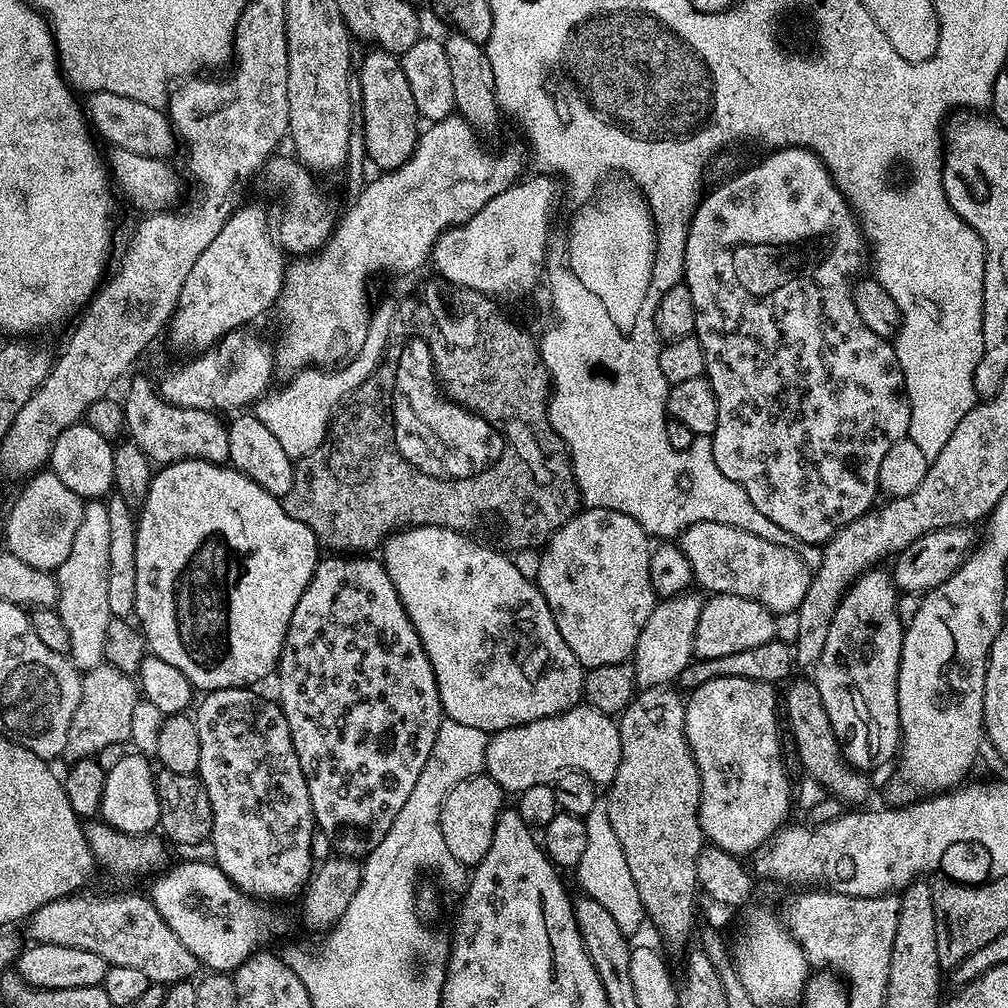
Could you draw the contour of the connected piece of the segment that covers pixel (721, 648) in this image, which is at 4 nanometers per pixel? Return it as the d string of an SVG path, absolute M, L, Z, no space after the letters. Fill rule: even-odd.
M717 592L709 595L704 600L702 614L698 614L698 626L694 630L693 653L699 659L723 658L725 654L735 654L741 650L750 650L753 646L762 646L762 642L770 642L777 639L775 634L776 617L761 602L754 601L750 597L740 597L738 594L726 594Z

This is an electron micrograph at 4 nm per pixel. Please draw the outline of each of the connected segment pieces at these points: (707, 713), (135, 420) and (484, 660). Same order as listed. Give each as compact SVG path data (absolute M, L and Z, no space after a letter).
M714 678L710 682L706 682L702 686L691 689L690 695L687 697L684 713L686 714L686 742L690 746L690 750L694 754L694 762L698 766L698 774L700 775L700 828L704 831L704 839L709 845L726 851L729 855L737 858L751 857L753 854L759 853L764 845L789 823L788 811L792 808L792 788L790 777L784 763L780 757L781 733L776 733L776 704L778 708L778 692L773 685L766 682L758 682L750 678Z
M138 374L131 380L126 396L122 398L122 407L129 439L153 463L163 466L184 459L227 463L230 448L227 423L217 413L169 403L146 375Z
M418 524L399 529L392 533L382 545L382 563L390 574L390 582L394 582L394 590L398 590L398 598L430 658L430 666L434 670L434 678L438 682L438 694L440 704L444 707L445 717L454 722L462 722L462 726L470 726L474 730L482 730L489 734L501 732L507 728L513 728L526 722L534 722L538 718L550 718L562 714L566 710L575 708L581 703L584 694L584 665L578 662L574 650L566 646L562 634L558 634L558 622L554 622L554 614L550 614L550 606L546 598L540 593L540 587L536 585L531 575L523 576L520 568L512 560L507 560L500 552L479 544L476 540L464 536L463 531L455 528L443 528L442 526L430 526Z

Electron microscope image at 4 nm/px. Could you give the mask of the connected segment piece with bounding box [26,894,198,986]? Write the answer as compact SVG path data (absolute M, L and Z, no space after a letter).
M84 895L63 896L54 902L46 902L46 906L33 912L26 921L29 936L27 939L38 944L57 944L58 946L74 946L78 950L90 950L90 954L98 954L98 958L105 960L109 966L130 966L133 970L142 970L142 974L146 974L148 981L153 984L171 986L197 975L198 962L194 954L190 954L190 950L182 946L182 938L178 938L178 934L174 934L174 930L166 926L166 922L160 917L147 895Z

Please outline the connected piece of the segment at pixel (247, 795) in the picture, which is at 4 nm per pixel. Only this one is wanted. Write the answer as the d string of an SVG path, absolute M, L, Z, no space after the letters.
M226 687L226 688L219 688L216 691L207 692L202 696L202 700L195 712L194 710L194 719L196 722L196 729L198 730L198 766L200 767L200 771L198 773L199 778L202 783L204 783L204 789L206 790L206 794L210 798L210 810L212 811L212 834L211 834L211 841L212 845L214 846L214 850L216 851L216 859L215 864L219 866L222 870L222 874L226 874L226 878L230 878L230 882L234 882L240 887L244 893L248 896L255 898L257 901L260 902L268 902L264 900L284 900L287 896L292 896L301 891L304 885L308 883L309 876L312 875L314 871L314 859L312 860L312 832L313 836L314 833L317 831L316 826L316 819L314 818L314 814L312 813L312 807L310 806L310 790L306 786L306 778L302 774L302 766L298 766L298 754L294 754L294 742L290 738L290 726L286 726L286 718L285 715L282 714L282 710L280 705L277 701L272 700L272 702L262 698L256 693L255 689L252 688L236 688L236 687Z

